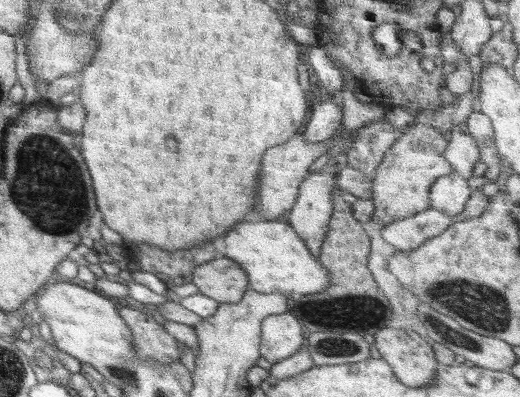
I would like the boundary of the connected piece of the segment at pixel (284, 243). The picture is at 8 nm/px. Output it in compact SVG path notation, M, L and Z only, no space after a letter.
M277 219L251 222L236 226L224 238L224 257L235 260L247 271L250 288L256 292L279 292L290 298L298 294L312 294L323 291L330 284L327 268L311 254L306 242L289 223Z

